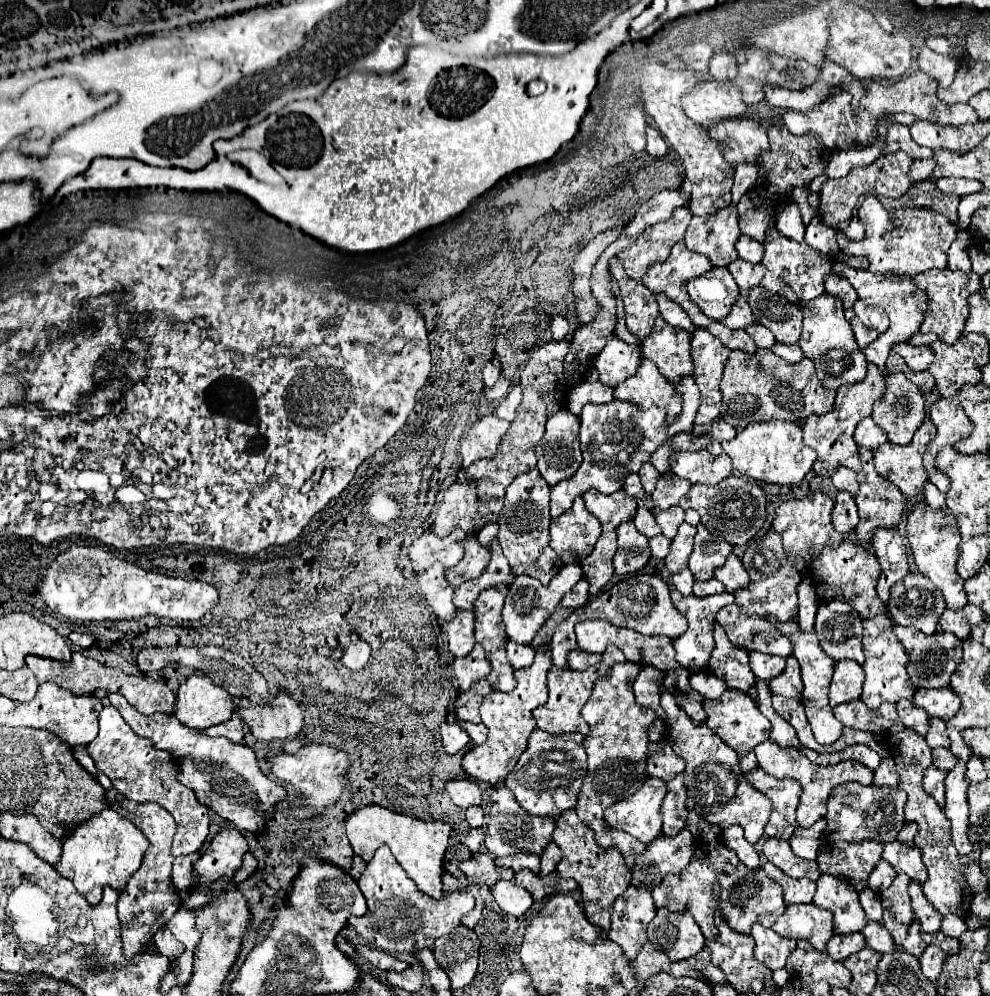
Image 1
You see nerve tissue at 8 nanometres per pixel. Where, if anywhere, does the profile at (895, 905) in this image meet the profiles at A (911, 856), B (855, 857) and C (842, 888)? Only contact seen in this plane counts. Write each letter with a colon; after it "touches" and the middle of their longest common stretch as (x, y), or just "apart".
A: touches (905, 874)
B: apart
C: apart

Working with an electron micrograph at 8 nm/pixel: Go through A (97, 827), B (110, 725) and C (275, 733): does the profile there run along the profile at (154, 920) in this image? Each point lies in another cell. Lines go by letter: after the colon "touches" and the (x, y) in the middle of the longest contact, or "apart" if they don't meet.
A: touches (142, 833)
B: touches (166, 811)
C: apart

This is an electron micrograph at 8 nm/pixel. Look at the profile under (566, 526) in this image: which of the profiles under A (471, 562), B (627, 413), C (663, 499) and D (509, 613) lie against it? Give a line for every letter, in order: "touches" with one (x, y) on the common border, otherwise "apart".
A: apart
B: touches (567, 509)
C: apart
D: touches (572, 562)

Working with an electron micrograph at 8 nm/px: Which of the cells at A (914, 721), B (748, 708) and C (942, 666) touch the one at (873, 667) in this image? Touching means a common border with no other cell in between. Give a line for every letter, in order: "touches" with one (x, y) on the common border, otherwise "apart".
A: touches (903, 698)
B: apart
C: touches (908, 657)

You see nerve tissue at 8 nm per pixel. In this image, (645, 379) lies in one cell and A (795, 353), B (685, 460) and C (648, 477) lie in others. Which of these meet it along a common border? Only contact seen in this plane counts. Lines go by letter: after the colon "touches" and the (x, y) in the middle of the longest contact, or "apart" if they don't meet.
A: apart
B: apart
C: apart

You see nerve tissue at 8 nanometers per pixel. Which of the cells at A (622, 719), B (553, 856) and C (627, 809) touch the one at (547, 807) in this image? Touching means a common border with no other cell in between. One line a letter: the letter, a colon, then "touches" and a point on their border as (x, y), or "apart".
A: touches (586, 772)
B: apart
C: apart

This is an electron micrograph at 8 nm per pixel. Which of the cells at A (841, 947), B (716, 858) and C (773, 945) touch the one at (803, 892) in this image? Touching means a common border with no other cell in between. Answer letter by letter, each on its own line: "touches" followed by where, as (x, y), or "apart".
A: apart
B: touches (775, 881)
C: apart

